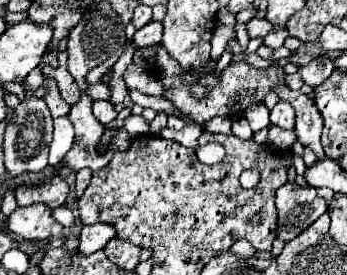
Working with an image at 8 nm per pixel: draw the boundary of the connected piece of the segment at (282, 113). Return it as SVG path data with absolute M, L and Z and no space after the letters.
M278 102L274 106L274 110L270 112L270 122L280 126L280 128L292 130L294 128L294 108L286 102Z

